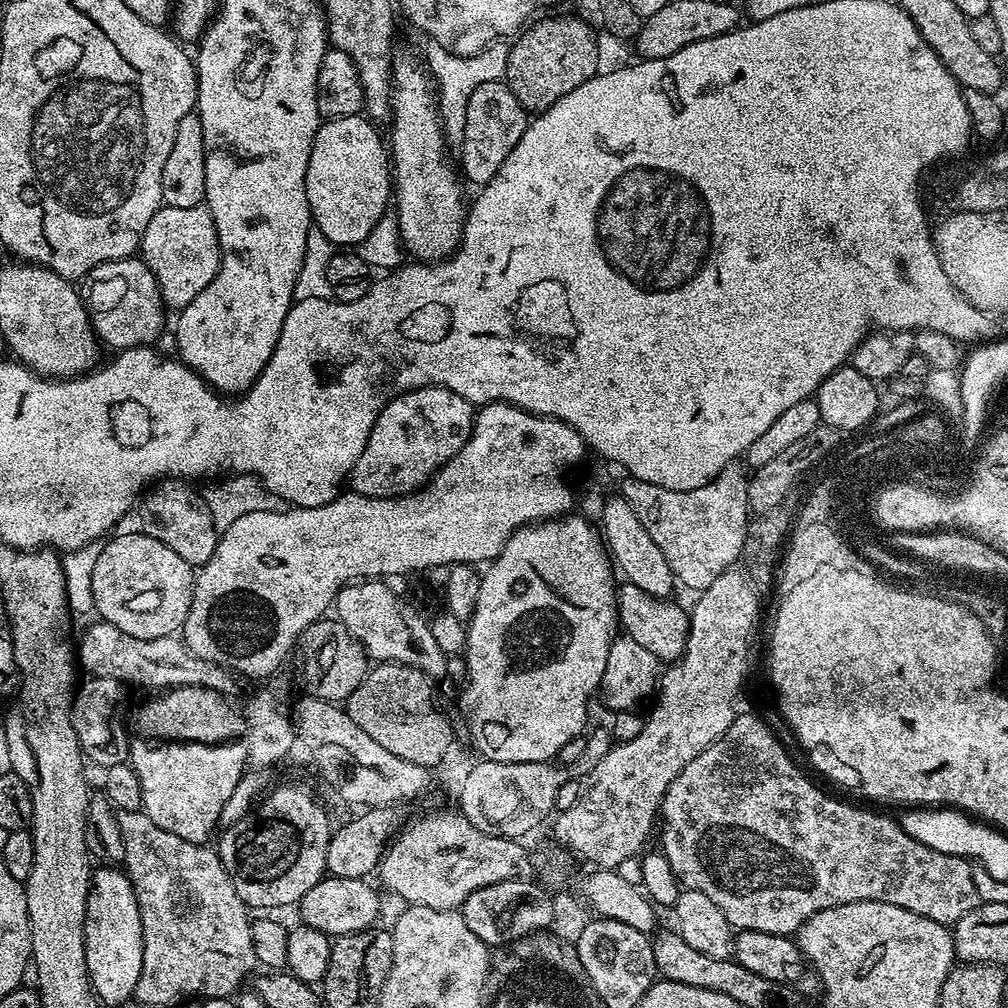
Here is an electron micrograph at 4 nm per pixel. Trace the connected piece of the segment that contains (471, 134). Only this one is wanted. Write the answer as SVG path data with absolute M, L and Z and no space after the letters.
M504 80L482 82L482 86L478 86L474 94L470 94L470 102L466 102L466 130L458 145L458 168L463 179L469 185L488 184L494 174L502 170L506 158L510 158L510 150L518 146L522 134L528 129L529 119L529 113L522 106L522 102L518 102L518 98Z

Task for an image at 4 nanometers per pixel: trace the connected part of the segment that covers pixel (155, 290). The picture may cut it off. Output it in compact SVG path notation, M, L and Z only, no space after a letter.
M143 259L111 260L94 266L94 270L83 277L82 295L97 340L101 345L108 347L109 344L112 350L151 345L164 328L166 305L160 297L160 287L154 274L145 266Z

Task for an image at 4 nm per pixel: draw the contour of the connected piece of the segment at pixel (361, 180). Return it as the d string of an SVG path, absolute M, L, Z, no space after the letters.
M363 115L351 116L350 118L338 118L337 120L325 119L319 130L316 132L316 137L312 143L310 150L310 162L306 166L306 198L308 205L312 211L313 225L322 234L326 234L326 238L333 246L360 246L364 240L372 233L374 226L378 226L380 219L386 215L390 208L390 197L394 192L394 177L390 167L390 152L386 147L386 140L376 133L377 125L371 119L365 118Z

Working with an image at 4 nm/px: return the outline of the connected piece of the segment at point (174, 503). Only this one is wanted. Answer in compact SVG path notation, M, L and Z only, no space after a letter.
M168 478L157 483L139 501L138 513L143 531L149 536L158 538L162 546L170 546L174 554L178 554L193 566L199 566L210 562L210 558L216 549L218 530L214 526L214 518L210 518L210 506L206 506L203 495L195 492L193 485L181 482L176 478Z

